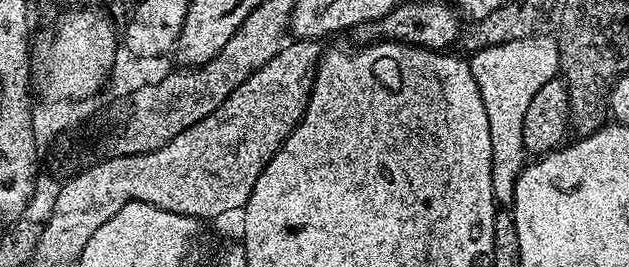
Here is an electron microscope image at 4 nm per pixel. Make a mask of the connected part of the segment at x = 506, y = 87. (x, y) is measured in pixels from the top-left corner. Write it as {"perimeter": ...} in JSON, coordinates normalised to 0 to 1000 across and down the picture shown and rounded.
{"perimeter":[[[851,127],[839,146],[771,176],[746,213],[750,292],[757,296],[776,431],[782,543],[782,719],[787,760],[795,772],[816,760],[820,682],[839,599],[839,573],[831,547],[833,438],[839,393],[859,322],[889,281],[886,146],[862,131]]]}

